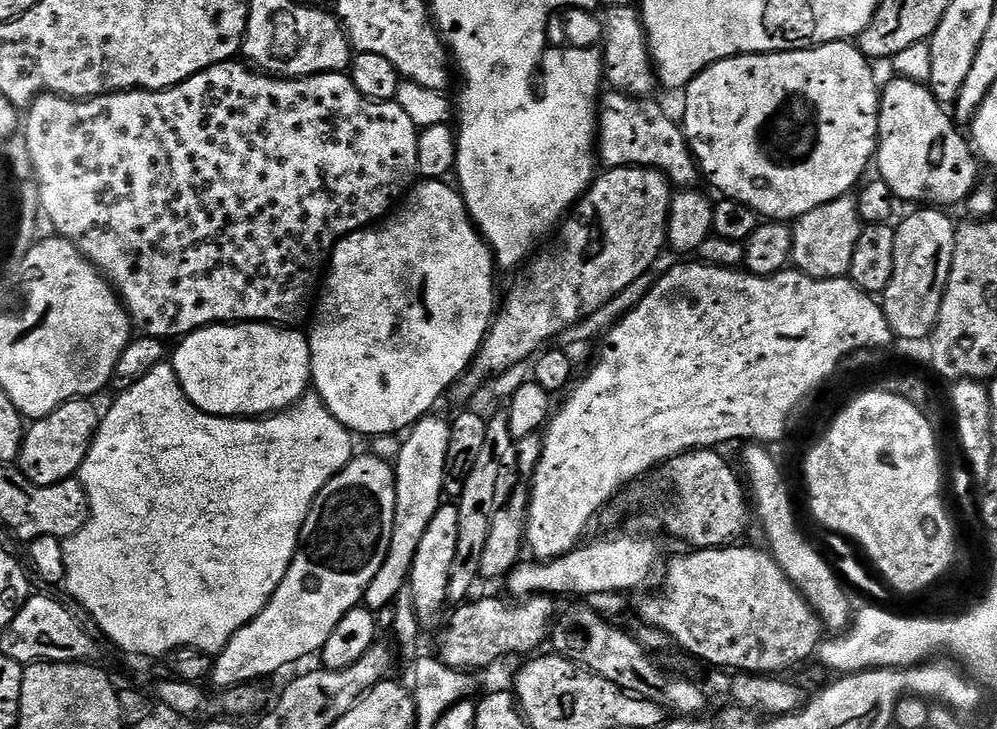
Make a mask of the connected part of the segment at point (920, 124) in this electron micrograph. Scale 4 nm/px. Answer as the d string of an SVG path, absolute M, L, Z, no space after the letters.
M892 78L888 85L883 85L880 93L880 117L878 118L878 134L876 135L876 154L874 157L874 168L877 168L879 179L886 182L886 186L890 186L893 197L897 201L909 200L912 206L948 206L944 204L958 204L963 205L965 200L977 188L978 181L981 179L978 157L969 141L959 132L957 121L951 115L946 113L945 105L936 101L932 94L932 89L927 84L919 84L918 82L910 82L909 80L901 80L899 78Z

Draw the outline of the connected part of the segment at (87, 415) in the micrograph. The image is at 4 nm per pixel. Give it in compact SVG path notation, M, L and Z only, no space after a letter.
M88 398L67 400L46 418L27 425L18 467L29 482L38 486L54 486L63 480L73 479L79 473L102 419L92 403Z

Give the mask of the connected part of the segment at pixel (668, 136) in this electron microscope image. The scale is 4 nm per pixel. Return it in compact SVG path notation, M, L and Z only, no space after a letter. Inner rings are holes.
M609 91L603 97L602 100L602 107L599 109L598 112L598 160L601 165L605 169L609 168L658 168L661 172L664 173L665 176L668 177L669 181L677 189L681 188L690 188L693 187L697 183L696 179L699 181L701 179L702 173L696 163L694 157L692 157L692 151L688 149L687 143L684 138L684 130L683 127L679 123L676 124L674 121L671 120L670 117L664 113L664 108L660 104L655 104L655 99L652 98L641 98L638 96L627 96L626 94L622 94L621 92L613 92Z

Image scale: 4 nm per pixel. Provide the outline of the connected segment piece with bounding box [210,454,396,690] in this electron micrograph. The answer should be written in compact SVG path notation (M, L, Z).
M367 454L367 456L357 455L339 474L334 478L330 478L330 482L326 482L326 486L314 498L310 514L306 518L306 522L300 531L300 544L296 547L294 558L286 570L286 578L282 578L278 590L274 590L274 594L270 598L270 602L267 606L265 606L249 624L242 626L242 630L235 632L227 646L215 657L210 677L211 687L216 690L223 690L226 688L233 688L239 684L264 682L267 676L272 676L275 672L280 672L283 668L288 668L291 664L296 664L299 660L306 659L307 656L315 657L320 653L326 646L328 639L330 639L330 634L334 634L334 626L338 626L338 622L342 622L342 618L346 618L346 614L350 614L350 610L361 607L364 595L366 594L366 586L370 586L370 582L374 582L374 574L378 574L378 570L382 570L382 566L386 562L386 554L390 550L390 538L394 534L395 509L396 470L387 459L373 454Z

